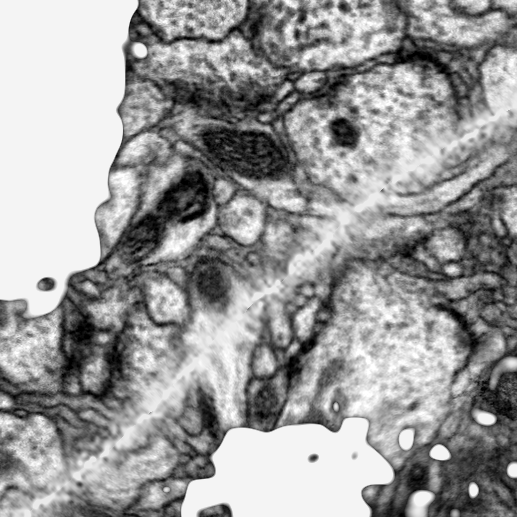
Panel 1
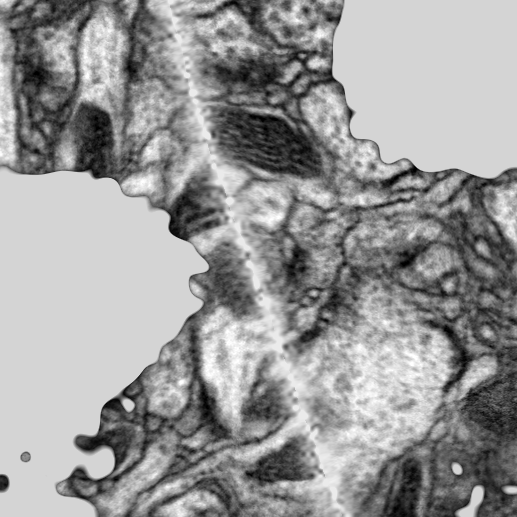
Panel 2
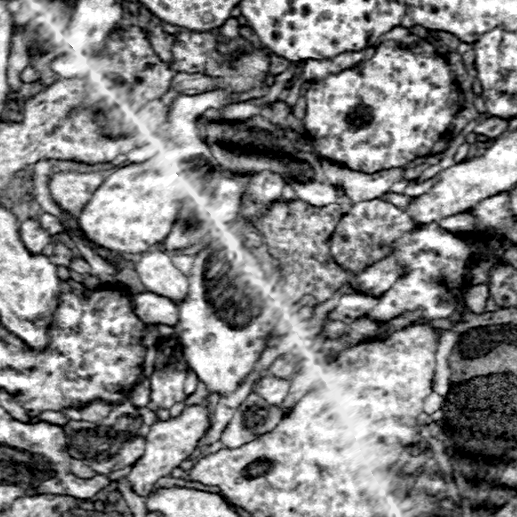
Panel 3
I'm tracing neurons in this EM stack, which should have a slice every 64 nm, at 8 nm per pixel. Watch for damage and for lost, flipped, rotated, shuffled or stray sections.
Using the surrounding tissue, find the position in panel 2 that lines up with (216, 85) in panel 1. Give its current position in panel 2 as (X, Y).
(210, 62)

